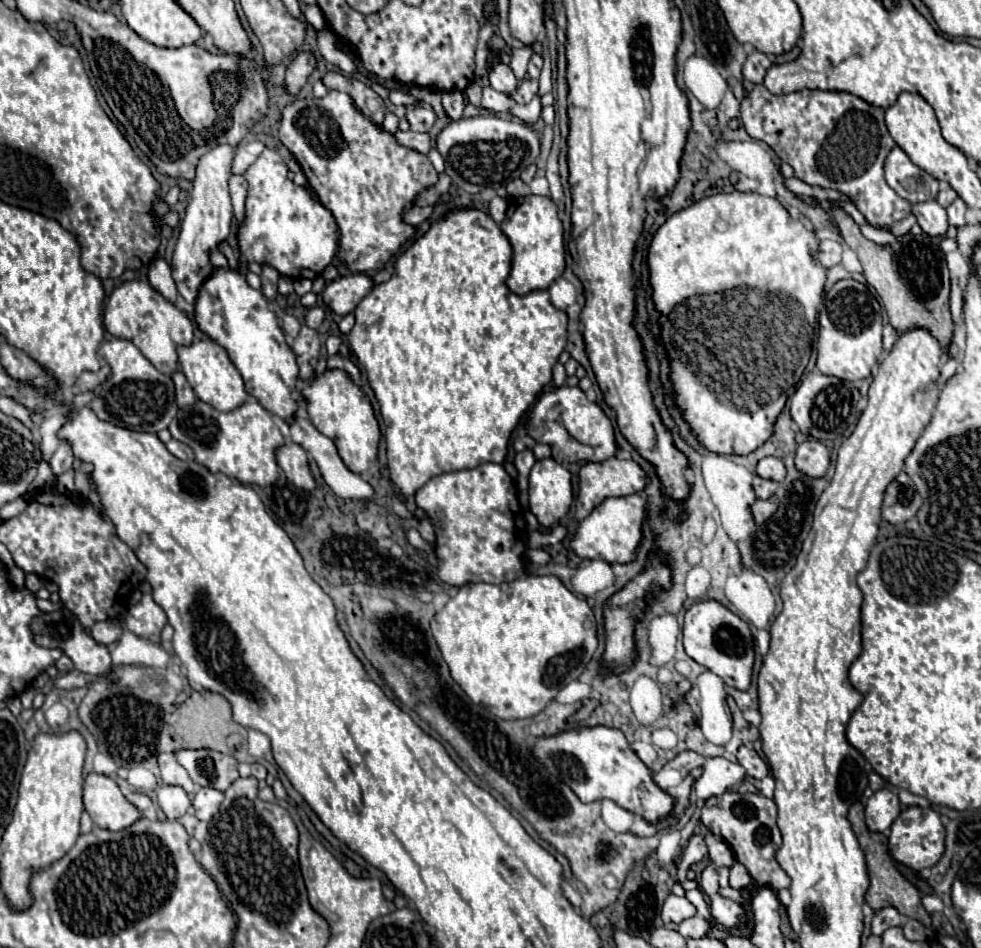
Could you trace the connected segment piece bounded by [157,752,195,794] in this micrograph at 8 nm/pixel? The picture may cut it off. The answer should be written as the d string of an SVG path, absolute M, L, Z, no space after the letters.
M159 754L157 756L159 770L161 770L161 780L171 786L183 786L189 794L195 792L193 782L189 782L189 774L185 774L185 768L175 760L175 754Z

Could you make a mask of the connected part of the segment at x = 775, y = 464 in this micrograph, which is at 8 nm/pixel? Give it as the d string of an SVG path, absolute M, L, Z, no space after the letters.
M767 456L767 458L761 458L759 460L757 474L761 478L769 478L769 480L775 480L775 482L783 482L783 478L785 478L785 466L783 466L783 462L779 458Z

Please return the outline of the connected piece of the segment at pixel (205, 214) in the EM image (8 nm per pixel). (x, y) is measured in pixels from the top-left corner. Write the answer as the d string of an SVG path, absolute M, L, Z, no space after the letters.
M219 144L207 154L201 156L197 162L197 174L193 180L193 190L187 206L187 214L181 222L181 234L173 252L173 280L177 286L177 292L193 304L197 298L197 290L201 282L213 272L213 264L209 262L209 250L217 248L221 240L225 240L231 232L231 198L229 198L229 176L231 176L231 164L233 164L235 148L229 144Z

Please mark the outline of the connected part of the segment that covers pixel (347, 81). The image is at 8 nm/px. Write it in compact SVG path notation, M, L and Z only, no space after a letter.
M327 72L323 76L323 84L329 90L339 90L339 92L349 94L351 100L355 102L357 110L363 116L367 116L371 122L375 122L375 124L381 124L383 122L385 102L369 86L365 86L357 78L345 76L345 74L339 74L339 72Z

